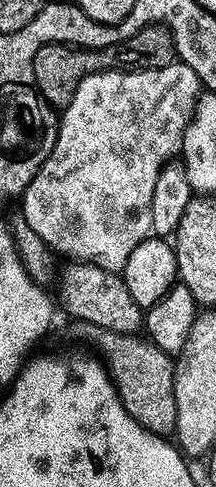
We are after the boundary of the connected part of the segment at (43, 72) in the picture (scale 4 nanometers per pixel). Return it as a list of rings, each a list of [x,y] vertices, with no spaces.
[[[145,25],[120,45],[111,45],[110,61],[102,61],[103,50],[80,49],[72,45],[45,45],[36,51],[34,60],[34,86],[51,107],[65,106],[68,98],[84,78],[93,73],[111,69],[159,69],[174,64],[178,52],[174,46],[174,34],[164,25]]]

